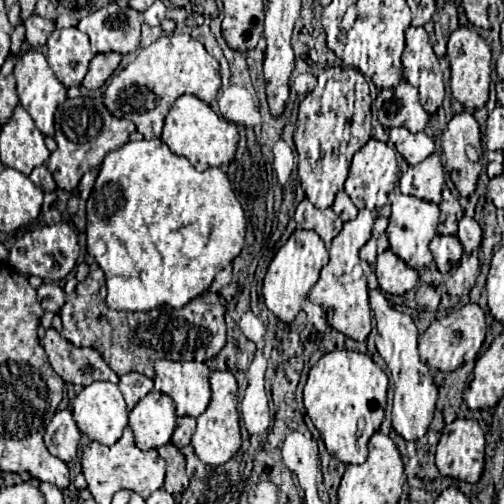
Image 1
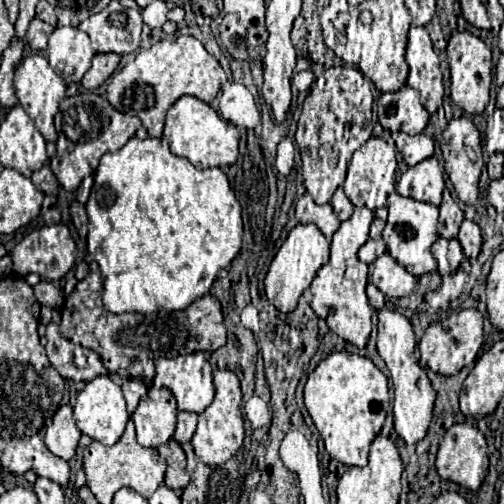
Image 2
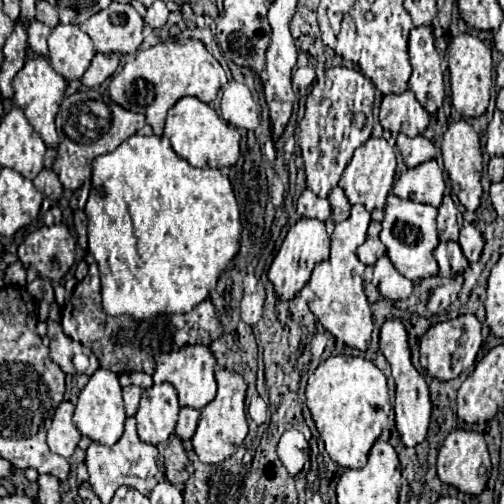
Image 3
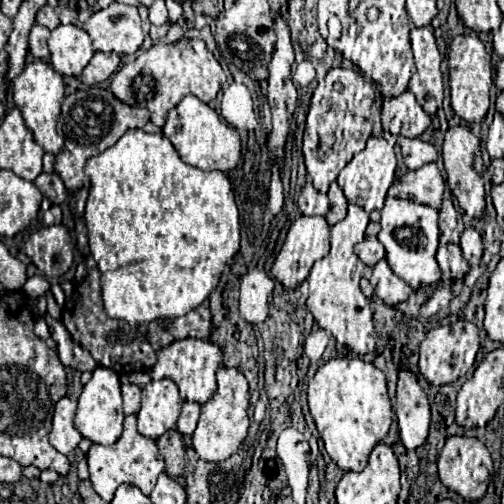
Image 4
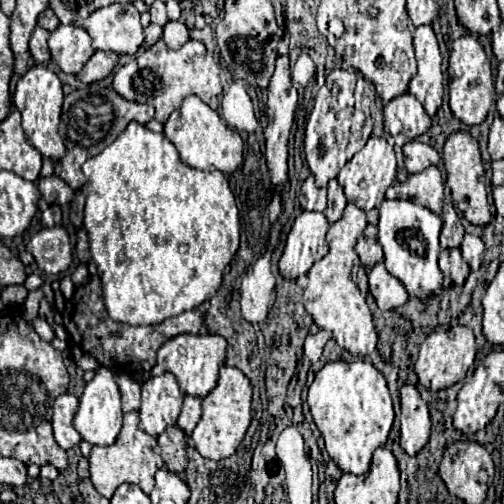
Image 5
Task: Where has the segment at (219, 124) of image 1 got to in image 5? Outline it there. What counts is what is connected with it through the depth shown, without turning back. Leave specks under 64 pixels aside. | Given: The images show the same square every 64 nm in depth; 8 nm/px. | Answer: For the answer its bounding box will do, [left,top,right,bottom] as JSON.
[164,96,244,172]

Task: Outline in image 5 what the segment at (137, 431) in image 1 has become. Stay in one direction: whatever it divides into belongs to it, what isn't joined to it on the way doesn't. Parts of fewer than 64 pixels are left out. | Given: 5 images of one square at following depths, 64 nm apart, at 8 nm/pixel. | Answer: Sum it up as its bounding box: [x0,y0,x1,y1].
[140,372,182,436]

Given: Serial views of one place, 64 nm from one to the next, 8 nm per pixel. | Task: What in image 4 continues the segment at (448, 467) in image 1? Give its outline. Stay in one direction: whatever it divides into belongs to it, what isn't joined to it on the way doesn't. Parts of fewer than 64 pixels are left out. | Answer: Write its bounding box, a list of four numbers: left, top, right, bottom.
[438,436,492,500]

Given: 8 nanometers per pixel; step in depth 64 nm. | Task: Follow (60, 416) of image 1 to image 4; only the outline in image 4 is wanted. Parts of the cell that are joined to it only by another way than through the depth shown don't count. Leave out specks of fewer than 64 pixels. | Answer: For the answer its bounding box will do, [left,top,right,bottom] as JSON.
[48,396,82,454]

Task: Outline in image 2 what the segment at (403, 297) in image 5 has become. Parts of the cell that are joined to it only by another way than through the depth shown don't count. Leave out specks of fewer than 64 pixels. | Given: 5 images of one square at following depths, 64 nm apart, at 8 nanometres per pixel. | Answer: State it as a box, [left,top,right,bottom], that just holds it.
[372,252,416,298]

